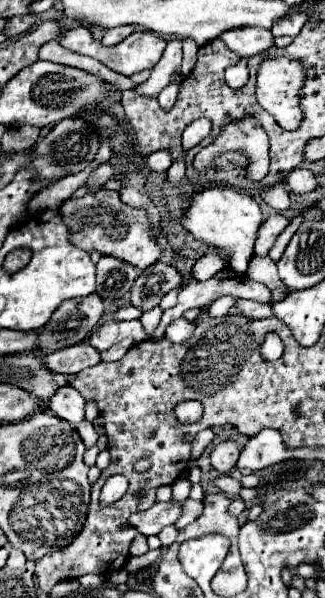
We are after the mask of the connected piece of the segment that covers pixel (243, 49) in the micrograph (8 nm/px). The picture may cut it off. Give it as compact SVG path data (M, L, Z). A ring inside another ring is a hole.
M230 29L228 33L220 33L220 37L228 49L238 53L242 61L248 61L250 57L264 53L268 47L274 45L274 37L268 29Z

